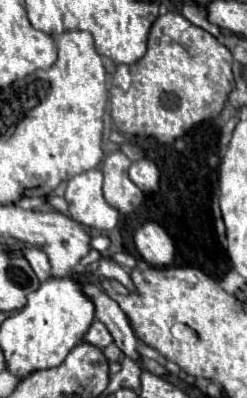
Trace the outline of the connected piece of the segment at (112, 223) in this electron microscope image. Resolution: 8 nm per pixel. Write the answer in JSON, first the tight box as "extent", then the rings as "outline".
{"extent":[64,169,120,231],"outline":[[[90,169],[68,181],[64,199],[68,203],[70,217],[86,227],[98,231],[110,231],[116,227],[120,213],[104,201],[102,173]]]}

